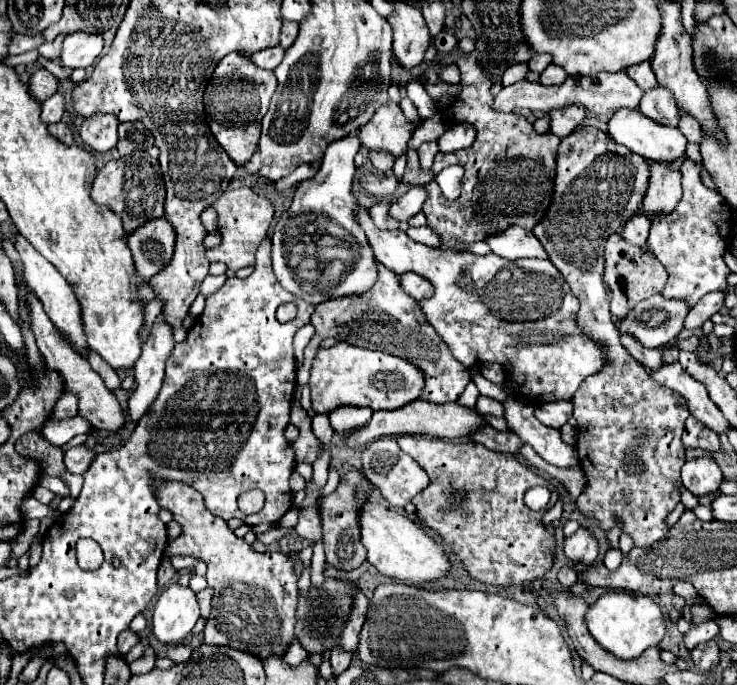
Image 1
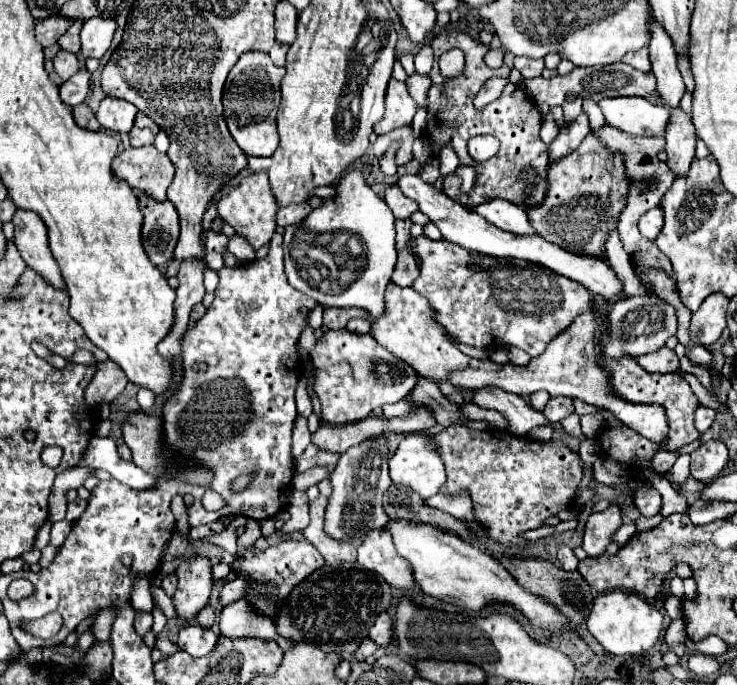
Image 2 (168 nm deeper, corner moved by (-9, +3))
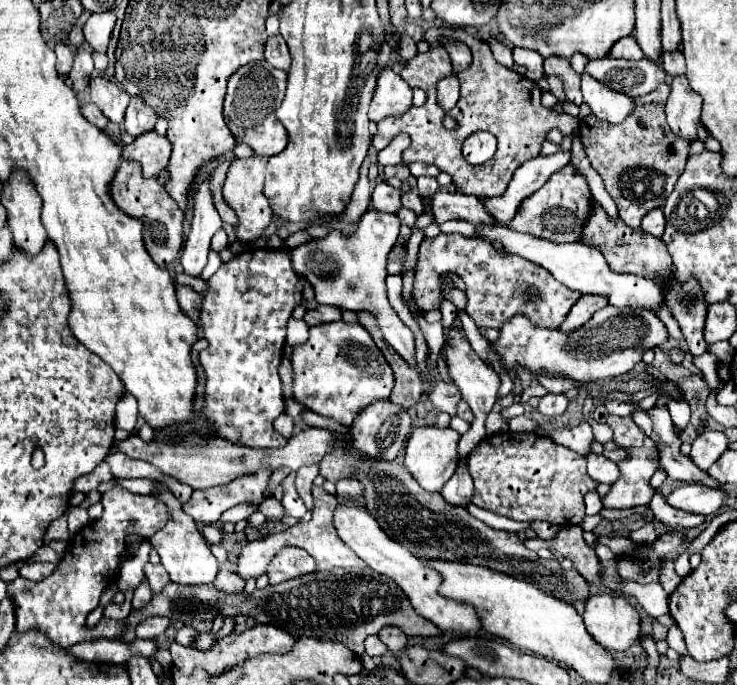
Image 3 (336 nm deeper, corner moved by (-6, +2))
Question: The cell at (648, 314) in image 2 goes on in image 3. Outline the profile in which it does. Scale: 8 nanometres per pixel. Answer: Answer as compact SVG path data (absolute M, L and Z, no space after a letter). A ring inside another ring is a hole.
M606 306L598 310L588 324L572 330L570 334L560 332L560 328L542 328L528 320L524 314L512 316L500 326L500 336L492 342L492 350L498 354L500 364L506 374L514 380L514 396L520 396L520 378L516 366L526 368L536 378L570 378L580 382L596 382L602 378L614 378L632 370L634 364L642 360L642 352L652 346L662 344L668 338L662 320L642 308L612 308Z

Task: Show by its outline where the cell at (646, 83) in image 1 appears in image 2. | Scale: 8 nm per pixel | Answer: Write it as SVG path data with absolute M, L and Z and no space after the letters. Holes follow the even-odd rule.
M643 49L643 51L635 51L631 55L625 55L623 57L623 63L629 63L631 67L643 71L643 73L649 73L651 71L651 61L649 61L649 51Z

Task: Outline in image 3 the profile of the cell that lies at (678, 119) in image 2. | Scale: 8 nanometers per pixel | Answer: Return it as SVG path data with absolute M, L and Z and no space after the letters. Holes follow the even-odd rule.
M674 76L670 88L672 92L666 102L668 124L678 136L688 136L688 140L696 140L702 100L696 92L692 92L692 88L688 88L686 76Z

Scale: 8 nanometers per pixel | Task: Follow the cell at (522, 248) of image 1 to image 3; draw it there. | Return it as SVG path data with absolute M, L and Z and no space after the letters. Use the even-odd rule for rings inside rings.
M438 190L428 202L432 206L432 214L436 216L438 224L448 220L472 220L480 224L492 222L488 212L484 212L482 200L476 196Z

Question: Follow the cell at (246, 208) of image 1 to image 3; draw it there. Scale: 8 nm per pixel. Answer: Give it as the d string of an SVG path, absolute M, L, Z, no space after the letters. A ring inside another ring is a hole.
M248 156L248 158L236 158L232 162L232 166L228 168L226 180L224 180L224 198L228 200L230 208L236 212L240 224L236 228L236 238L240 242L254 242L256 238L260 238L260 234L266 230L266 226L270 224L272 218L272 208L268 206L266 196L262 194L264 188L264 176L266 176L266 158L260 156Z

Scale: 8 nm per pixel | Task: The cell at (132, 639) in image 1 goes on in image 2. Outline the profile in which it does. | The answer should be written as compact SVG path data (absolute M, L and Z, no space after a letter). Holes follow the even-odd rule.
M137 613L137 617L135 617L135 631L137 631L139 637L143 637L151 629L151 625L153 625L153 617L149 613Z

